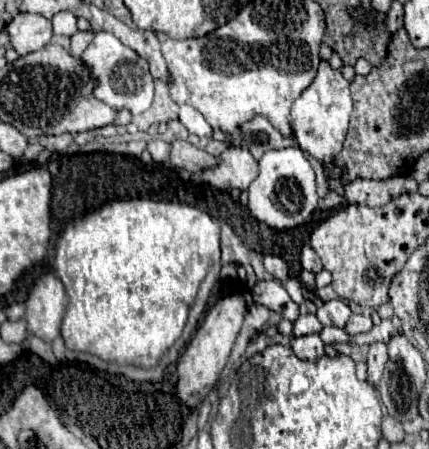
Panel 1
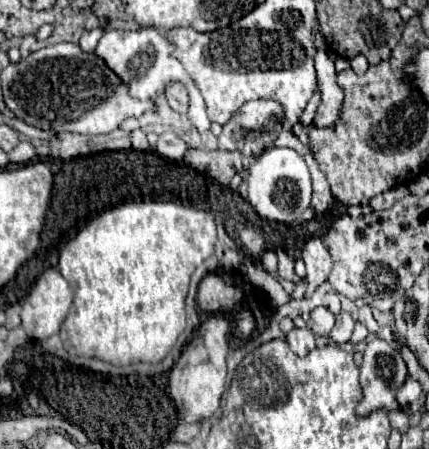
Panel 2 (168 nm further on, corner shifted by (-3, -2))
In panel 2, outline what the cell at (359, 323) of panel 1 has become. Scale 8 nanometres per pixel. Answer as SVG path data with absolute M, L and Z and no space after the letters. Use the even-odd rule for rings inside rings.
M341 312L341 314L337 316L337 322L335 322L333 330L329 332L329 338L331 338L335 344L343 344L343 342L347 342L347 340L351 338L353 326L355 326L355 320L351 318L351 314L349 314L349 312Z

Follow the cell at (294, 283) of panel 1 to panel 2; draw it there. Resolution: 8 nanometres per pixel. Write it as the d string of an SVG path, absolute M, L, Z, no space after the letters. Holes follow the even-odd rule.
M283 250L276 251L276 254L278 258L278 275L285 280L298 284L301 278L295 274L292 264L294 261Z

